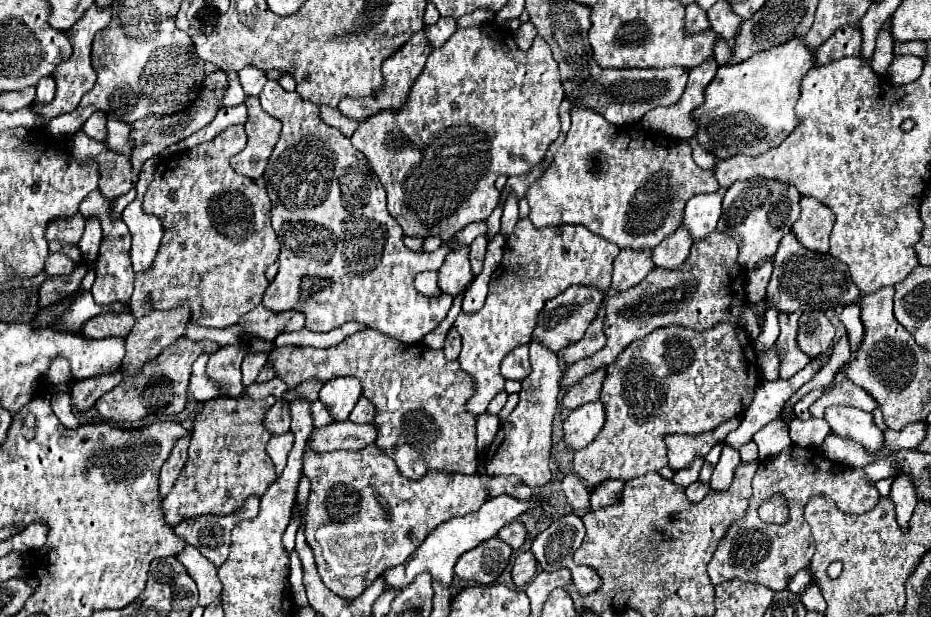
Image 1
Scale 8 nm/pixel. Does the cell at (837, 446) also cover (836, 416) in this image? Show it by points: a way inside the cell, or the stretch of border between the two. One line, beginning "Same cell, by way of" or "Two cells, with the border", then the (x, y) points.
Two cells, with the border (831, 432), (862, 445), (875, 460)

